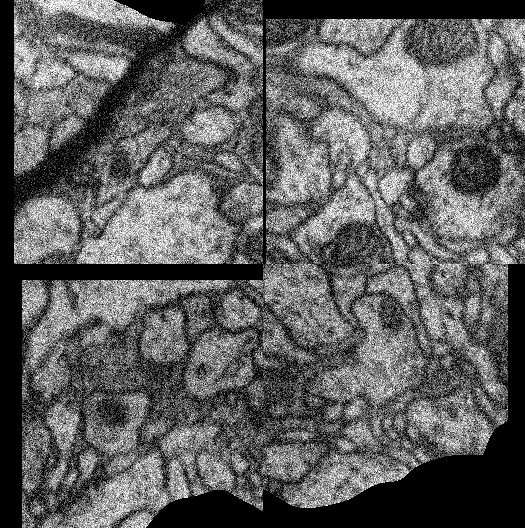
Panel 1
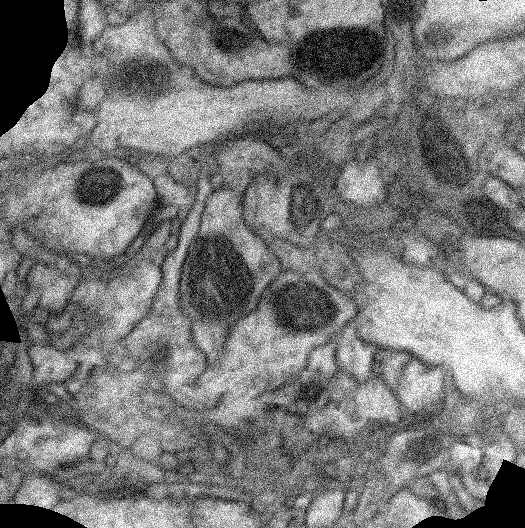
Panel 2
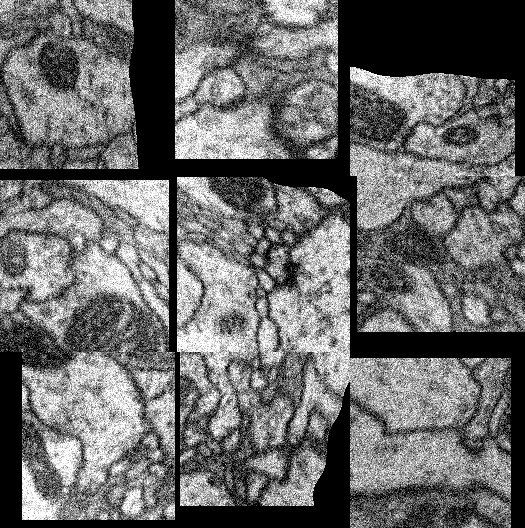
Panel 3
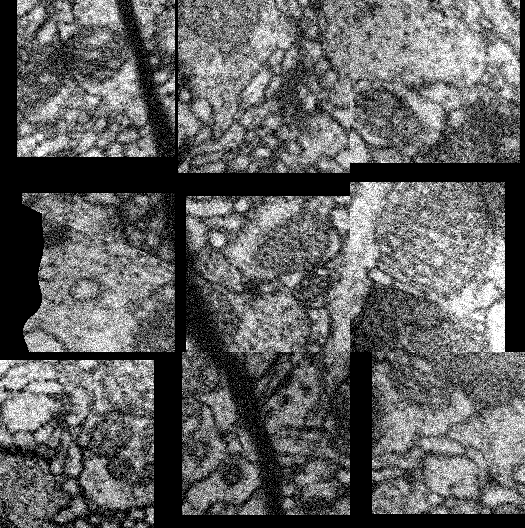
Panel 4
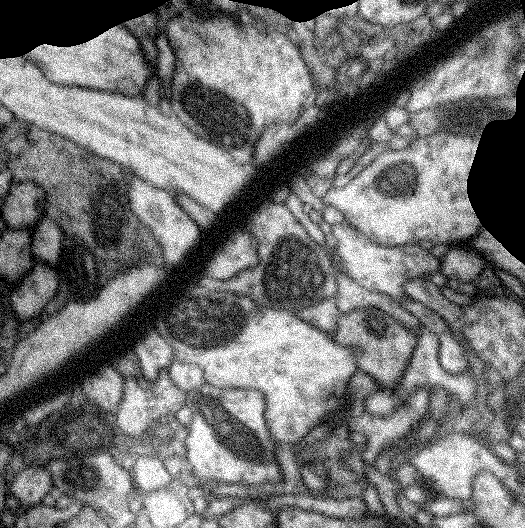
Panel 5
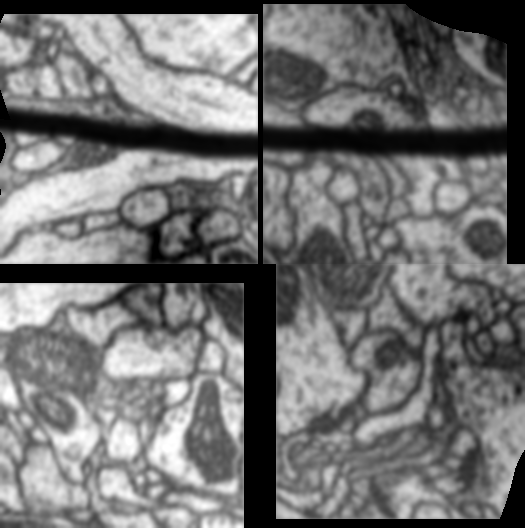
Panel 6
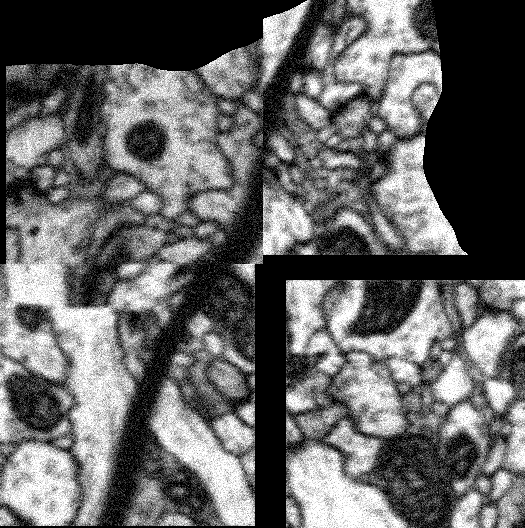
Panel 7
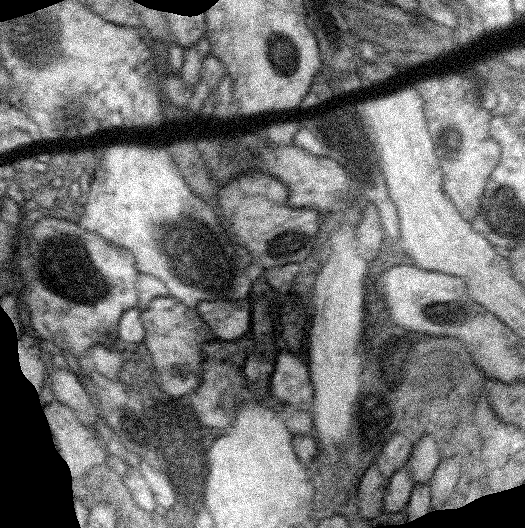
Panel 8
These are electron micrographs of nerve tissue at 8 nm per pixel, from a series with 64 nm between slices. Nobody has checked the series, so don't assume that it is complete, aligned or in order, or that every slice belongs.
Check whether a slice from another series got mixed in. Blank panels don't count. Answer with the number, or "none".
4

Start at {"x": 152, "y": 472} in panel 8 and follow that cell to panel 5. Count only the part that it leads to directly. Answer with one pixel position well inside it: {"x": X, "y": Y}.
{"x": 31, "y": 486}

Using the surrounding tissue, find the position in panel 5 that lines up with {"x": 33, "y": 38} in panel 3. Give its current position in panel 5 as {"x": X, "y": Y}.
{"x": 363, "y": 168}

